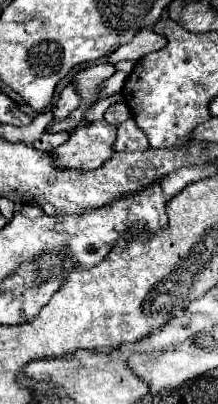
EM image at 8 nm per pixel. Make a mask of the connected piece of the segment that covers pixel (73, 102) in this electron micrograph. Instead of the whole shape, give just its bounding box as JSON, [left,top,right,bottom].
[53,86,79,120]

